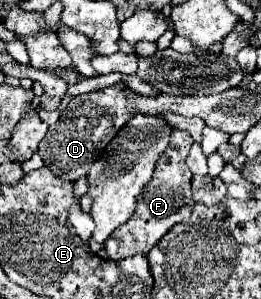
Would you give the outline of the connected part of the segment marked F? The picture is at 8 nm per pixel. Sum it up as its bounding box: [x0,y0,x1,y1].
[106,129,194,259]

